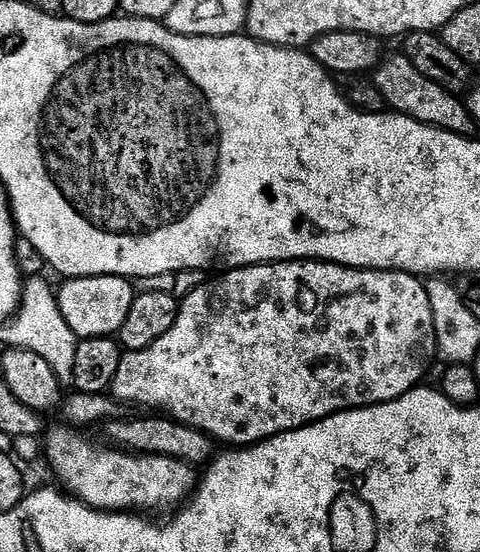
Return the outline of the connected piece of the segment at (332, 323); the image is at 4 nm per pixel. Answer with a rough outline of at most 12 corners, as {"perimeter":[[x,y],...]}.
{"perimeter":[[227,270],[110,393],[246,448],[408,394],[403,270]]}

